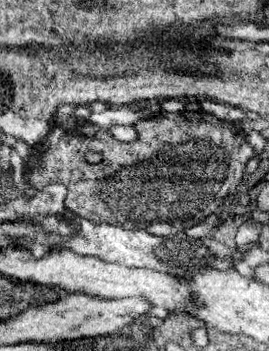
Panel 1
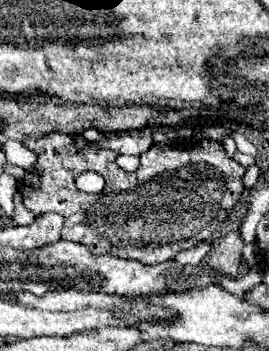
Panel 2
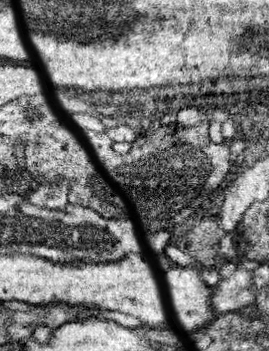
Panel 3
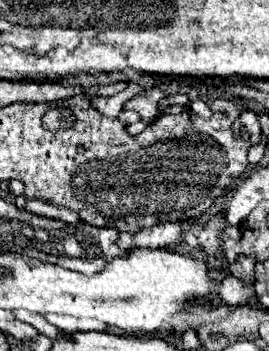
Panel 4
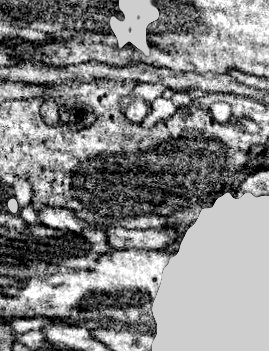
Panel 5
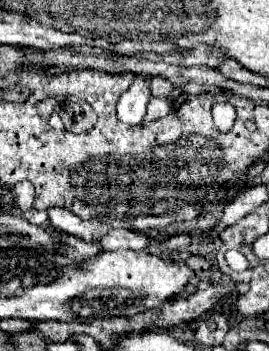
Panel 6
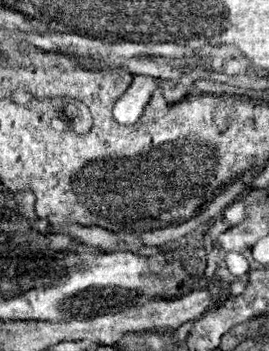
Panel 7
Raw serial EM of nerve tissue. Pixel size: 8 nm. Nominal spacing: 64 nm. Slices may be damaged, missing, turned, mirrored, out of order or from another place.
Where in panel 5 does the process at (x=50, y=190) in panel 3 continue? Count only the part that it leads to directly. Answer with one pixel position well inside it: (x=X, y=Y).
(x=57, y=218)

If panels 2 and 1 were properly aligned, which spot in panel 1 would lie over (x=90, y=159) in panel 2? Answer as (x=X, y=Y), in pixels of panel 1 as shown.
(x=91, y=132)

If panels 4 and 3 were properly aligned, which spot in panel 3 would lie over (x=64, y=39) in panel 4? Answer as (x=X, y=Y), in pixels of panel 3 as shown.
(x=45, y=48)

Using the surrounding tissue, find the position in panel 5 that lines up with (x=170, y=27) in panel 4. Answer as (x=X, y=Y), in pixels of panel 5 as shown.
(x=171, y=27)

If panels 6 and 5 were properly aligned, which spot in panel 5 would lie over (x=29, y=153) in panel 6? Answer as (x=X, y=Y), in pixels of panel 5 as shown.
(x=32, y=150)

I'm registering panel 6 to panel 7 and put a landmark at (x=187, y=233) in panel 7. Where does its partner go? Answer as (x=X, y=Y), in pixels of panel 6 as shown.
(x=191, y=231)

